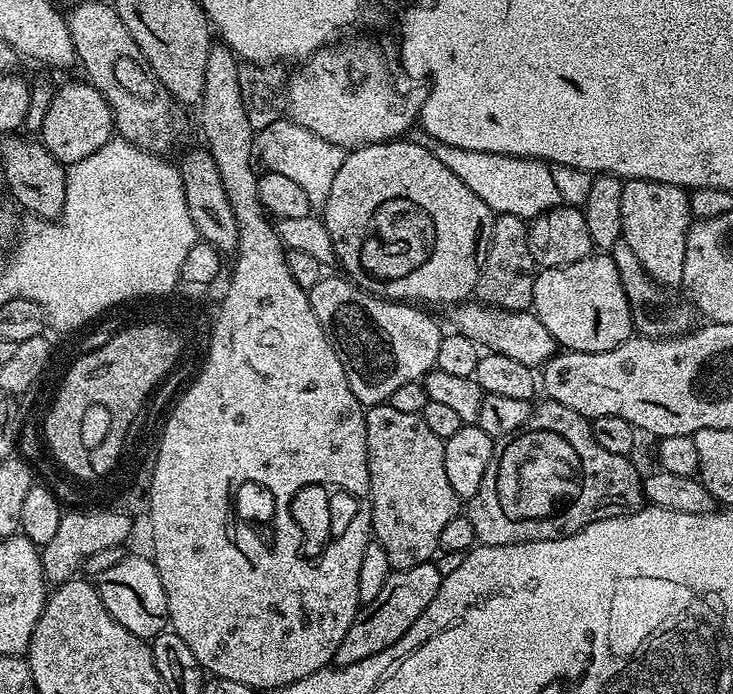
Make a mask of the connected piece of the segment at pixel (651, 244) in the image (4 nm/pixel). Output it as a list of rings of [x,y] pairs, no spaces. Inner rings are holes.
[[[624,180],[624,189],[622,190],[622,238],[626,242],[626,246],[630,246],[630,250],[634,250],[638,262],[642,262],[647,276],[658,281],[662,286],[680,286],[684,283],[688,225],[694,219],[688,197],[689,193],[685,189],[666,182]]]

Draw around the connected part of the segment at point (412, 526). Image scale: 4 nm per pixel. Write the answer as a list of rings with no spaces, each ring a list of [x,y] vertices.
[[[387,402],[371,405],[364,421],[375,543],[386,550],[395,571],[429,563],[440,552],[442,530],[462,508],[450,478],[446,478],[444,441],[426,427],[423,415],[394,410]]]

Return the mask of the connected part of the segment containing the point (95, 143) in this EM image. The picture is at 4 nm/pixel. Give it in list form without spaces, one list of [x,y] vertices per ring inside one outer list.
[[[72,80],[55,89],[50,110],[46,110],[46,118],[38,130],[40,143],[65,166],[82,162],[82,158],[90,158],[94,150],[98,150],[114,136],[112,110],[106,98],[93,84],[80,80]]]

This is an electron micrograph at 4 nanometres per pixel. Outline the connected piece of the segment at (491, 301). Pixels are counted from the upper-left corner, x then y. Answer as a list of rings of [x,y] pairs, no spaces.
[[[501,214],[495,217],[490,229],[490,247],[483,253],[480,281],[476,283],[474,293],[479,303],[494,308],[505,308],[507,312],[531,309],[538,265],[531,253],[528,234],[529,225],[524,218]]]

